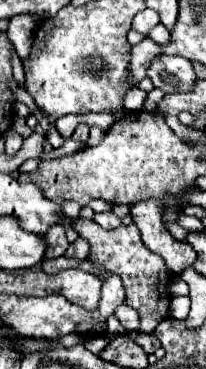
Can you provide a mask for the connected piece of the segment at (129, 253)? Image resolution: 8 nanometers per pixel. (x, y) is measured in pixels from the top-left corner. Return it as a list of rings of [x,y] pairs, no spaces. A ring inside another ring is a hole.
[[[76,220],[72,224],[72,228],[90,242],[92,250],[90,250],[90,256],[92,258],[98,258],[110,272],[118,274],[124,282],[124,292],[126,292],[126,300],[124,304],[128,304],[130,308],[134,308],[140,316],[140,330],[138,332],[154,332],[154,328],[168,316],[170,312],[170,280],[174,278],[174,274],[168,270],[166,262],[150,252],[144,242],[142,242],[142,236],[140,236],[140,230],[138,226],[132,222],[128,226],[118,226],[116,230],[104,230],[100,228],[94,220]],[[128,244],[136,244],[134,250],[128,248]]]

